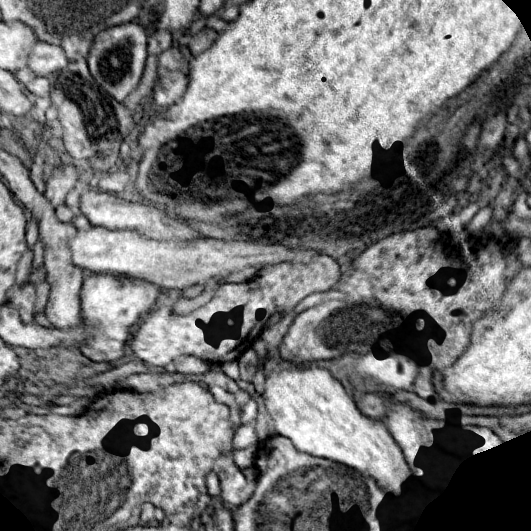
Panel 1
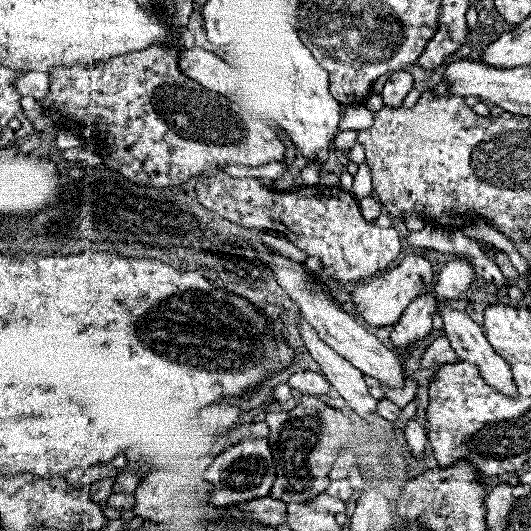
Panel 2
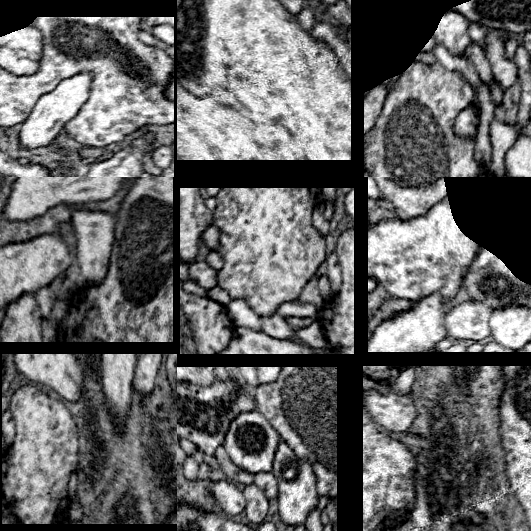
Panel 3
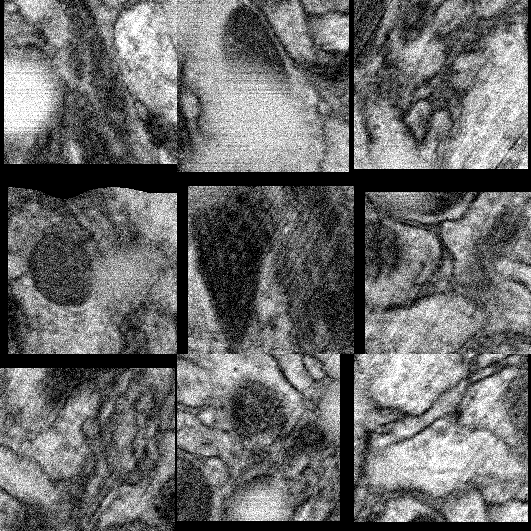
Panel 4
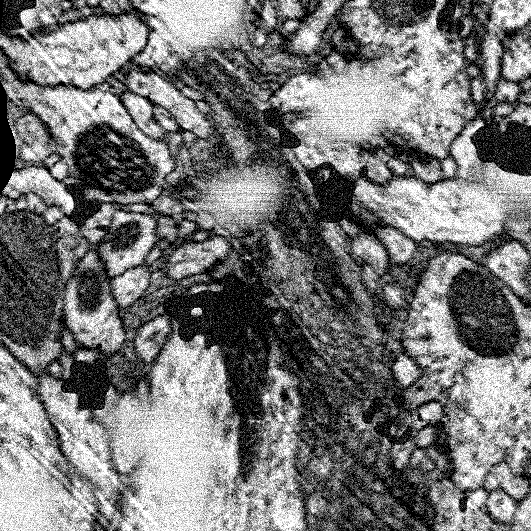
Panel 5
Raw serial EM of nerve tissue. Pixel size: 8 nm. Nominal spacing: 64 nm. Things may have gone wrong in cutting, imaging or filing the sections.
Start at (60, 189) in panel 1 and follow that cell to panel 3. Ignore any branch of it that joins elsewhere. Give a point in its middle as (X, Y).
(163, 154)

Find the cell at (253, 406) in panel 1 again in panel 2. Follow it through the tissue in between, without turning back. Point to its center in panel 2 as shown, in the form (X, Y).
(344, 141)

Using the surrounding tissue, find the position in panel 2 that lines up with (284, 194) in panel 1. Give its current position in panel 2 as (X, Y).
(202, 279)

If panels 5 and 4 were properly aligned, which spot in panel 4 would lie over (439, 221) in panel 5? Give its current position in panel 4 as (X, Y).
(403, 472)

